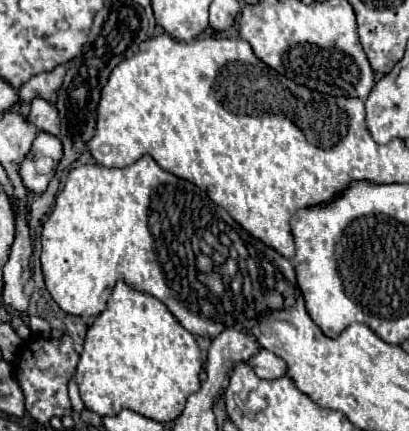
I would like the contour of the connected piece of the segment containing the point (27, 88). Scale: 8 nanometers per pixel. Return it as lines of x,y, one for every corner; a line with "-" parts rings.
59,64
55,70
33,76
29,82
25,82
19,90
19,104
29,104
33,96
41,96
43,100
51,100
53,92
61,88
61,80
67,72
67,64

